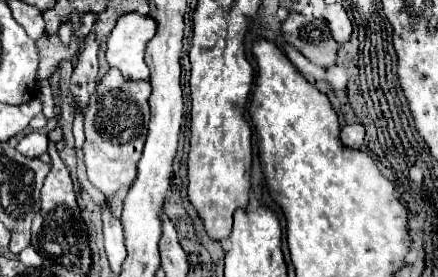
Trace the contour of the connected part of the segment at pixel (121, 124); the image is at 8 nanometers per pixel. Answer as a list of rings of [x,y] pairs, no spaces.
[[[109,69],[103,79],[97,83],[95,93],[89,97],[89,105],[85,111],[85,145],[83,155],[87,163],[87,177],[89,181],[103,193],[115,195],[119,191],[127,191],[135,177],[137,177],[137,161],[143,153],[143,143],[147,137],[147,123],[149,123],[149,99],[151,85],[149,81],[129,81],[117,69]]]

